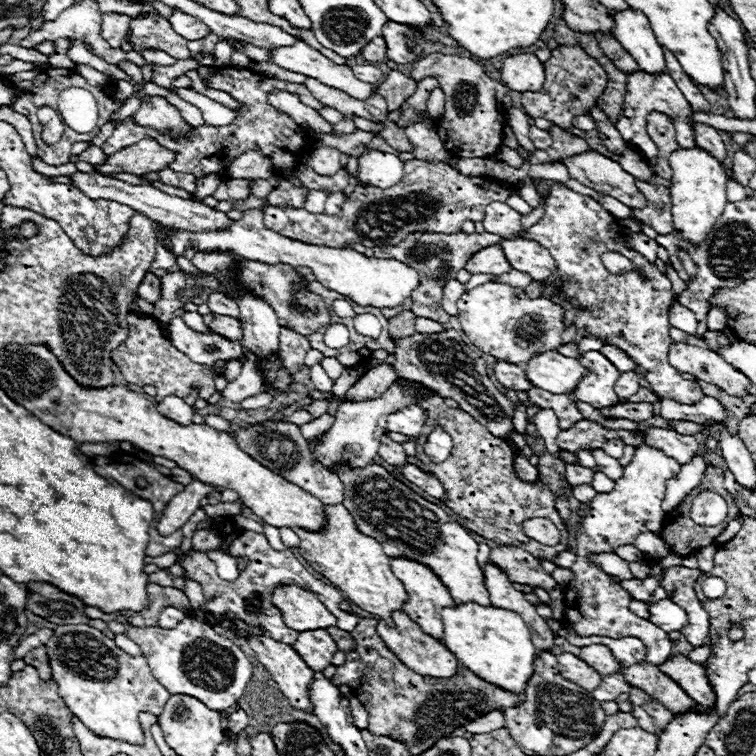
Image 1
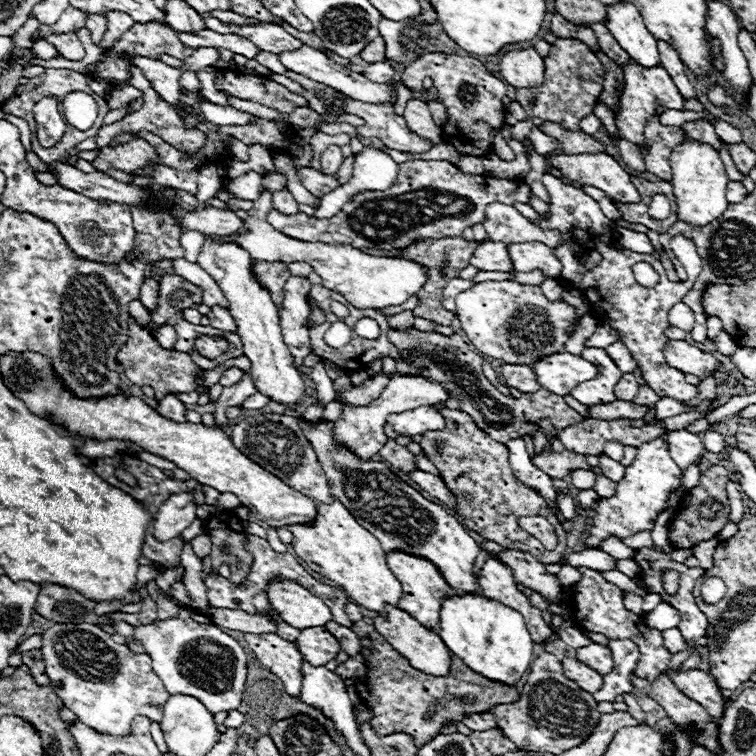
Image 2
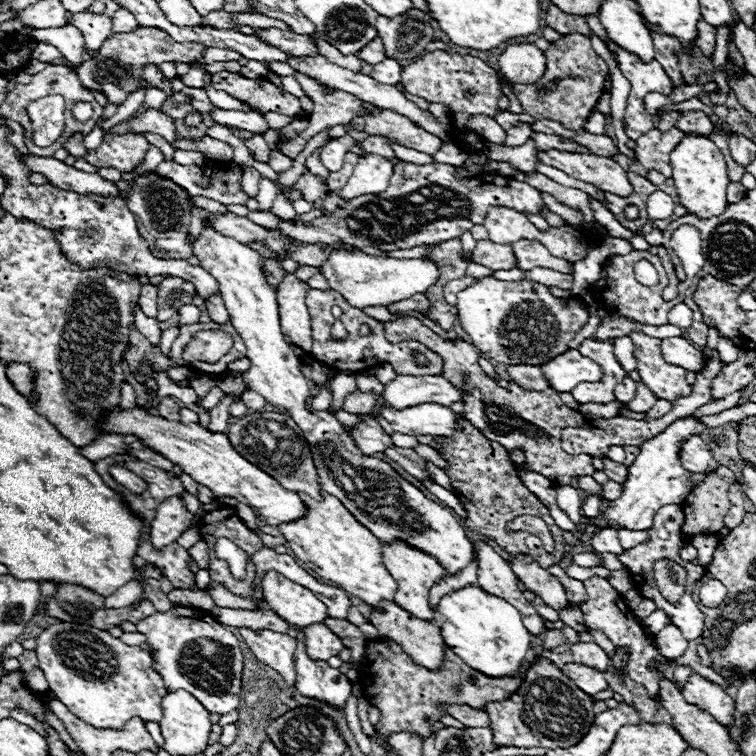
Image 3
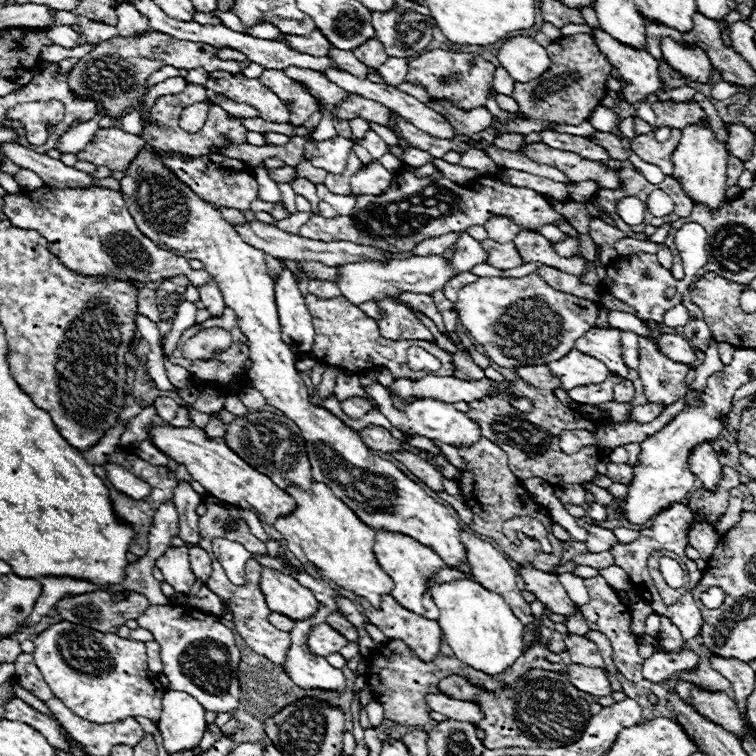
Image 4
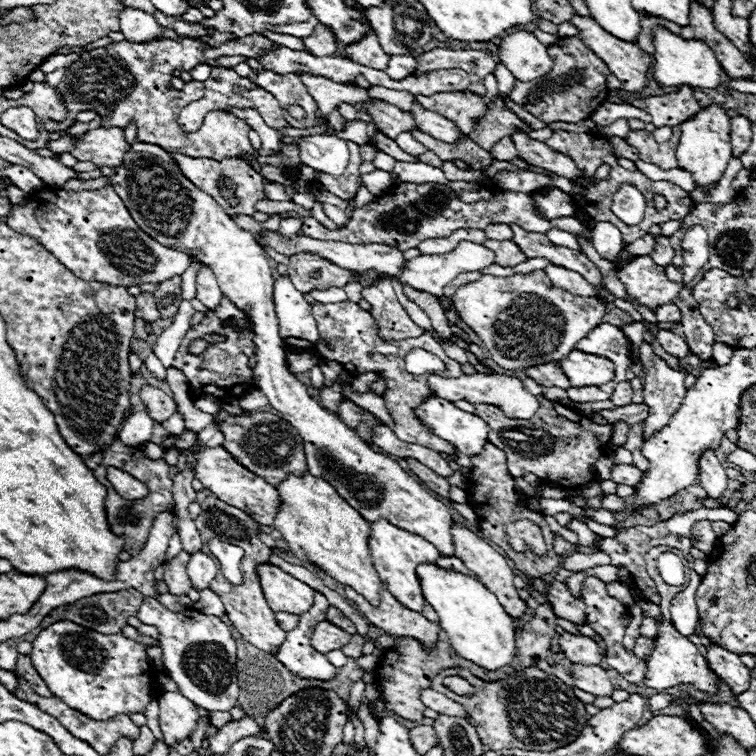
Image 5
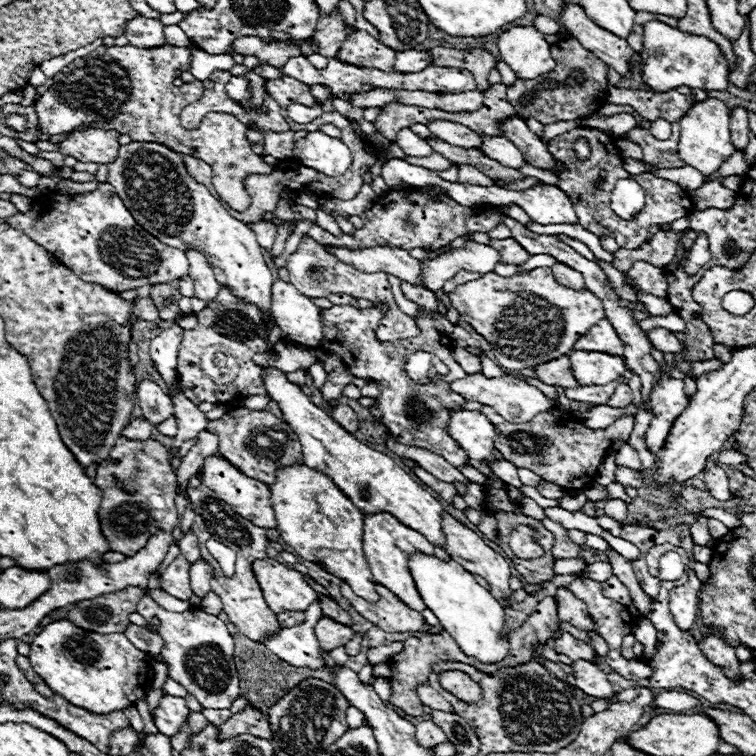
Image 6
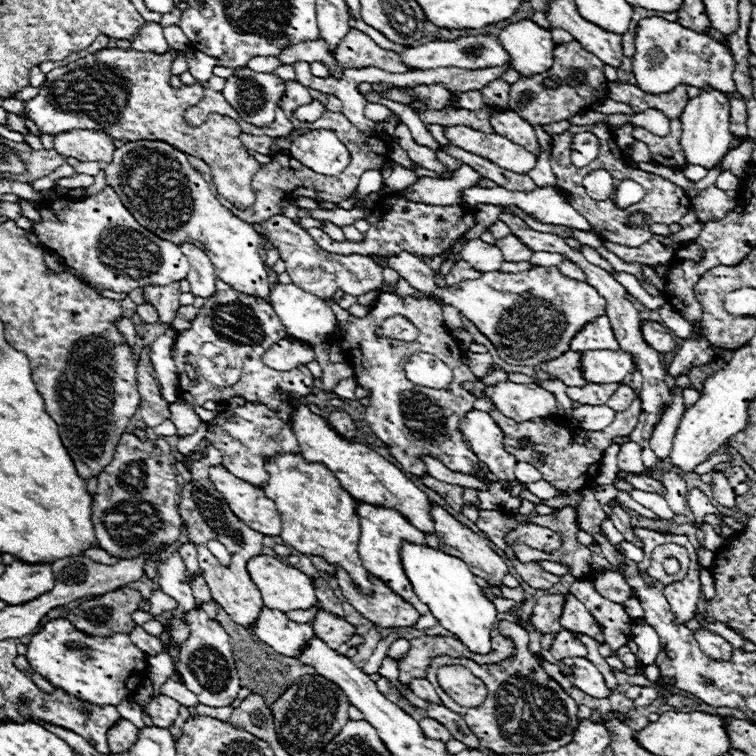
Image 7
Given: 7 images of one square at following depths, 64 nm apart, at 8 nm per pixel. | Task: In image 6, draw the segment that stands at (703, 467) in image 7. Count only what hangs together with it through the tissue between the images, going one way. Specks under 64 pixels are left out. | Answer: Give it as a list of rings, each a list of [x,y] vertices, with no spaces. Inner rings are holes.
[[[724,450],[724,452],[718,454],[718,462],[732,464],[732,466],[736,466],[736,464],[748,464],[748,456],[742,454],[742,452],[738,452],[738,450]]]

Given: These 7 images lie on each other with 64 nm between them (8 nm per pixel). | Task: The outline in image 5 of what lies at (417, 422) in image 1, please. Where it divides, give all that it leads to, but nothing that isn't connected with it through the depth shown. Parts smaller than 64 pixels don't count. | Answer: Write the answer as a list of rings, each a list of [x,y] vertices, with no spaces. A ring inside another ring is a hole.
[[[432,398],[420,404],[416,416],[428,430],[454,444],[456,450],[466,456],[476,456],[488,440],[488,426],[482,418],[462,412],[442,398]]]

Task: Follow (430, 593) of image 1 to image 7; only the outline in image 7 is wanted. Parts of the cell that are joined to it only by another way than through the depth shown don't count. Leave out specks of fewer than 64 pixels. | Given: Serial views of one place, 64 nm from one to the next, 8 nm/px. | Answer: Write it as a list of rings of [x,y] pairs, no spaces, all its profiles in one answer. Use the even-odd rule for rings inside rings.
[[[358,504],[358,516],[360,516],[360,542],[358,542],[358,552],[364,560],[364,566],[368,568],[368,572],[376,578],[380,578],[384,584],[388,584],[402,600],[410,602],[420,614],[426,614],[428,608],[420,602],[420,598],[416,596],[412,584],[408,582],[408,576],[402,568],[402,560],[400,560],[400,550],[402,550],[402,542],[412,542],[412,544],[426,544],[426,536],[414,528],[404,516],[400,516],[400,512],[390,510],[390,508],[376,508],[370,504]]]

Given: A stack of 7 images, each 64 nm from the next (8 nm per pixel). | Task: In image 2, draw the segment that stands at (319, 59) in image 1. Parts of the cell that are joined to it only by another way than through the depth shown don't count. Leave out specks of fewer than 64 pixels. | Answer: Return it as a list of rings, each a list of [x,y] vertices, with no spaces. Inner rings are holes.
[[[302,46],[298,50],[288,50],[288,52],[280,52],[278,54],[278,60],[292,72],[298,72],[302,76],[308,76],[310,80],[316,80],[320,84],[326,84],[338,92],[344,92],[346,96],[354,98],[354,100],[360,100],[360,102],[372,102],[372,104],[382,104],[382,102],[388,102],[390,100],[390,86],[388,84],[376,84],[376,82],[370,82],[366,80],[364,76],[360,76],[358,72],[352,72],[350,68],[346,66],[340,66],[336,64],[332,58],[328,58],[326,54],[310,48],[310,46]]]

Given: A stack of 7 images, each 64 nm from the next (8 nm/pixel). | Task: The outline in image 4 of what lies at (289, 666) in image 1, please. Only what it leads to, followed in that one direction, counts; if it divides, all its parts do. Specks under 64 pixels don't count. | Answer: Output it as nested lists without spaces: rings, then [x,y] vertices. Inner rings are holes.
[[[248,560],[248,562],[246,562],[246,584],[244,584],[244,586],[236,586],[236,584],[232,584],[232,582],[224,576],[222,566],[220,566],[220,564],[214,564],[214,574],[212,574],[210,580],[206,582],[206,586],[208,586],[214,594],[230,600],[230,604],[228,604],[226,608],[234,614],[236,630],[238,630],[238,634],[244,638],[244,642],[246,642],[256,654],[266,656],[272,664],[276,664],[276,666],[280,666],[282,670],[286,670],[286,652],[288,652],[288,648],[290,648],[290,634],[288,634],[288,632],[280,632],[278,628],[274,628],[274,626],[266,620],[266,616],[270,614],[270,610],[268,610],[268,606],[266,606],[264,594],[262,594],[262,590],[260,590],[260,572],[262,572],[262,566],[260,566],[256,560]]]

